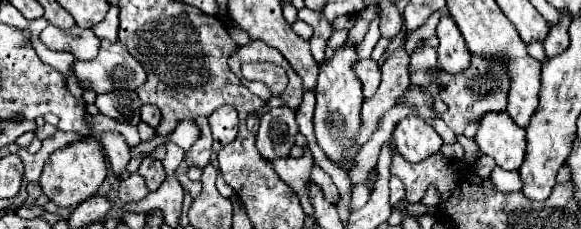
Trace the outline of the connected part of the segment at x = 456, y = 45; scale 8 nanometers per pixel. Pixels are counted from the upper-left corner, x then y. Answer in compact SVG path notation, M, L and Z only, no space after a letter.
M444 16L436 28L440 46L438 46L438 64L444 72L458 76L466 68L470 68L470 52L466 50L462 34L458 34L458 26L450 16Z

